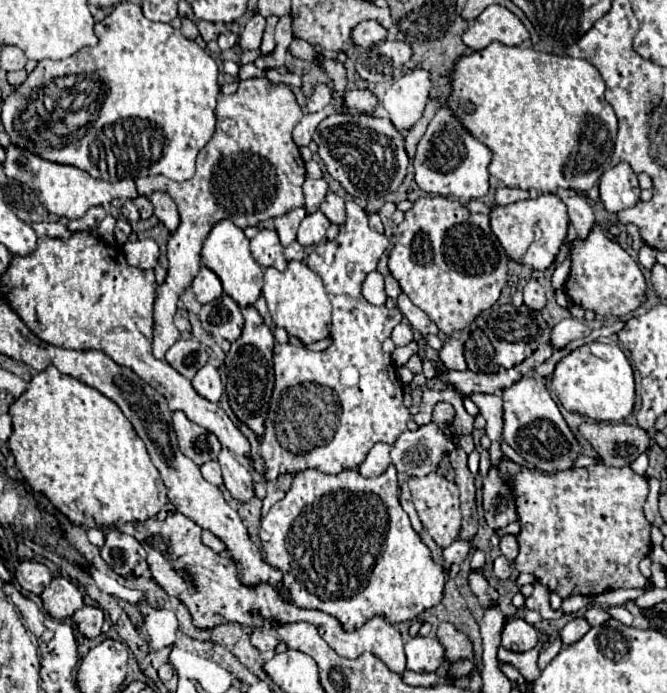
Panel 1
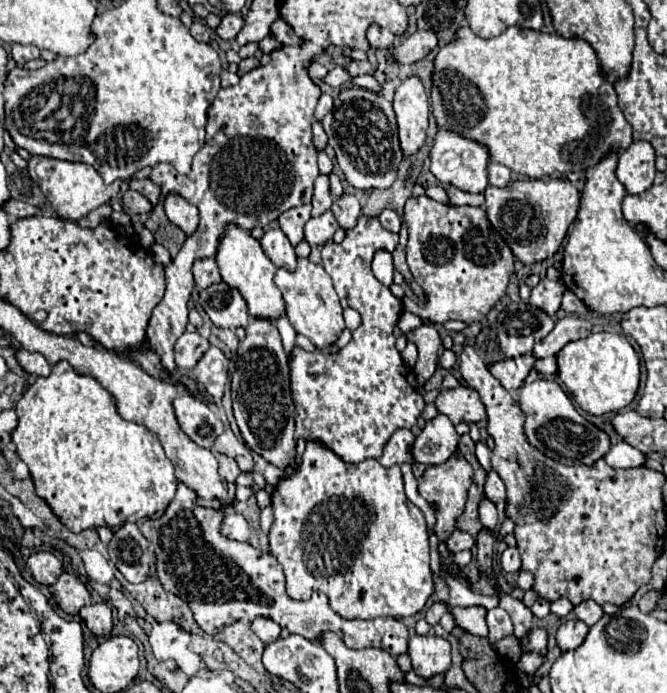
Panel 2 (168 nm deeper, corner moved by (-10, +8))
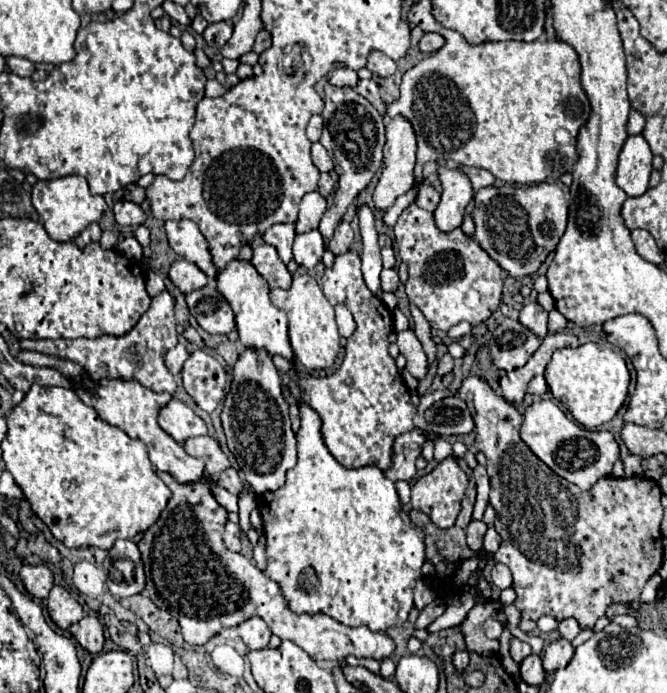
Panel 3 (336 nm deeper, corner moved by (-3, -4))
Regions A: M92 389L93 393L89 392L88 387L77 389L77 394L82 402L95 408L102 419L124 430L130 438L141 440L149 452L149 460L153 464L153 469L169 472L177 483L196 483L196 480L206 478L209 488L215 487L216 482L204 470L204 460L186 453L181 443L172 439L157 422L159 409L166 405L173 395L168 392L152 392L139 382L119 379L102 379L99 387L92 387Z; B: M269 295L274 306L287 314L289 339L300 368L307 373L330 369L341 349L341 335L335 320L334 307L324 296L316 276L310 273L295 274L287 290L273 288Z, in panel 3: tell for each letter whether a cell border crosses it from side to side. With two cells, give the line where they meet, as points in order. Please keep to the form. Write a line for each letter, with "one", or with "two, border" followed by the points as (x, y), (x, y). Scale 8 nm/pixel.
A: one
B: one

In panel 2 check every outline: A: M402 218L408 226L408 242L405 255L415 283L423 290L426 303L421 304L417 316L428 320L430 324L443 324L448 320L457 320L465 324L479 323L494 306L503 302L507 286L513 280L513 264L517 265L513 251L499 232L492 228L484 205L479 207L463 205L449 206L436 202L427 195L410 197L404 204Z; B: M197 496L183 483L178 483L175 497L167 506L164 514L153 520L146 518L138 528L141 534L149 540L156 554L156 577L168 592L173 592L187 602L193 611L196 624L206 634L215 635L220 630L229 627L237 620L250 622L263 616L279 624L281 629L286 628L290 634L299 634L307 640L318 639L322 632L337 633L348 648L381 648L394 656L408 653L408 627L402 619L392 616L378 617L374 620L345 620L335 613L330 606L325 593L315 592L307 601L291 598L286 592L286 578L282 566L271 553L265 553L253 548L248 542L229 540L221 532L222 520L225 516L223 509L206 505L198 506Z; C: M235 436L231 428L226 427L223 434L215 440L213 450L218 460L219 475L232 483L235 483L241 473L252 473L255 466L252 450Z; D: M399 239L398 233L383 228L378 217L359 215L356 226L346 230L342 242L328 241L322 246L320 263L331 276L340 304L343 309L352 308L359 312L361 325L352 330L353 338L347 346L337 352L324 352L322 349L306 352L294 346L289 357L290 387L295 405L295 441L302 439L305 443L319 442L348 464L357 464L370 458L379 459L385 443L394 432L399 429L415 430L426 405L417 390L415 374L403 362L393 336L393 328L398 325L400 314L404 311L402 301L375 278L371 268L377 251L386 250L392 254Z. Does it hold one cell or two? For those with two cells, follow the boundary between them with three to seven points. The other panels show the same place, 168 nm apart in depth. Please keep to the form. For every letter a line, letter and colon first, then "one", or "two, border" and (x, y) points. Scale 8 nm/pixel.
A: one
B: one
C: two, border (214, 450), (232, 457), (241, 472)
D: one

